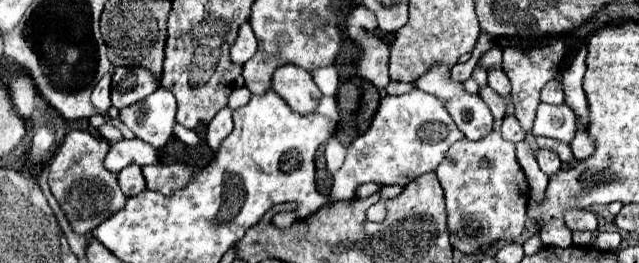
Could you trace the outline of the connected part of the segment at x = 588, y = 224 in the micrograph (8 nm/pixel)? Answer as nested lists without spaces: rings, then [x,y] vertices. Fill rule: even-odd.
[[[573,209],[565,215],[565,225],[571,231],[595,231],[597,229],[597,217],[591,211],[585,209]]]

